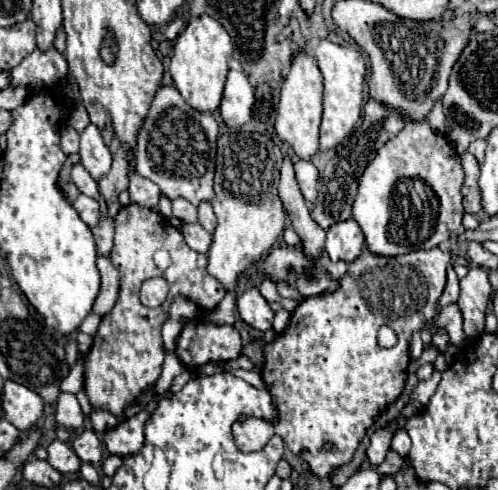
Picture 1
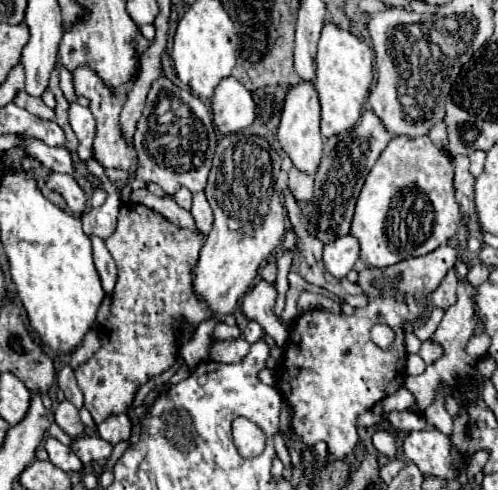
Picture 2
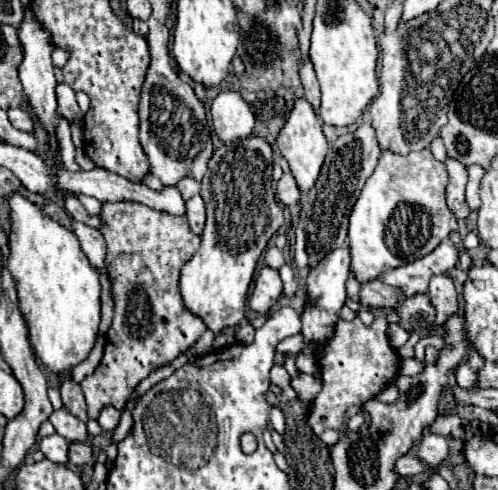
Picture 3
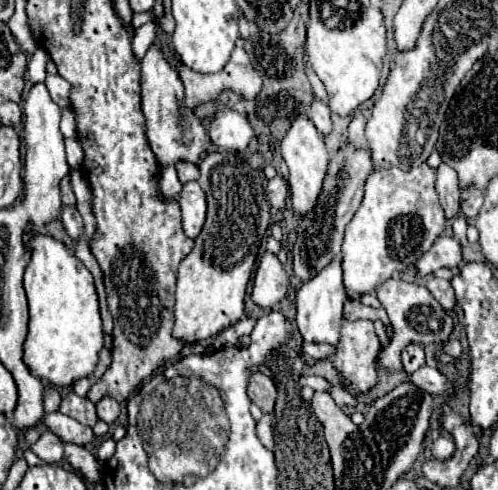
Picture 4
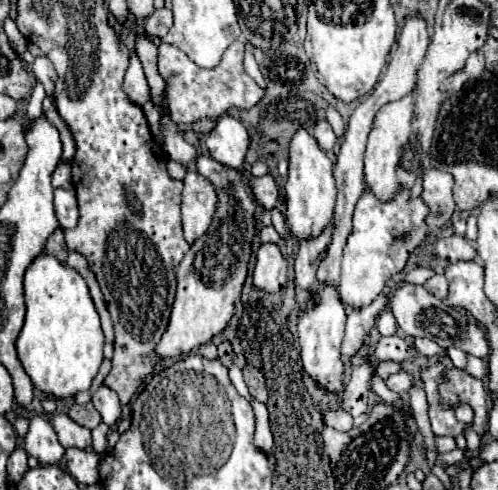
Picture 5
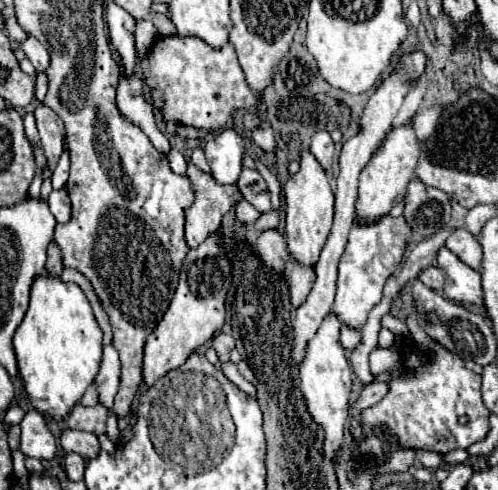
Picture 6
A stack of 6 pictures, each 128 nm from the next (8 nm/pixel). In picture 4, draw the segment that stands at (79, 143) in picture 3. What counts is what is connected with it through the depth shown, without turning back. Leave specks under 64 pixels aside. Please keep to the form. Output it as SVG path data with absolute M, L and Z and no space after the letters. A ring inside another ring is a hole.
M48 74L46 76L46 84L48 84L48 90L50 90L52 100L58 106L70 106L72 104L72 100L70 100L70 84L62 76Z

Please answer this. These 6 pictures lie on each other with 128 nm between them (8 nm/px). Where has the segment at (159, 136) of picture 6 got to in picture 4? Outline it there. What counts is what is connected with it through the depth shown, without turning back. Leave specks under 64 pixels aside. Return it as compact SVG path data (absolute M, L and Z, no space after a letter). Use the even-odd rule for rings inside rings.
M148 22L148 24L140 26L140 28L134 32L134 36L132 36L132 48L134 48L138 60L146 54L146 50L148 50L150 44L154 42L154 38L156 38L156 22Z

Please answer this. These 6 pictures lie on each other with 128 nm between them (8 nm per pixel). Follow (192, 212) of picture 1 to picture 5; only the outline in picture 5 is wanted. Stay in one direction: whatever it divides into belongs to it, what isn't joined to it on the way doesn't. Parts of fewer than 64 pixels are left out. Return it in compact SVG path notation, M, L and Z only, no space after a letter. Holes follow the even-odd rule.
M164 116L160 124L162 124L164 136L166 136L166 140L164 140L164 150L166 150L168 158L174 160L174 162L180 162L184 168L188 168L188 166L196 160L196 150L194 150L194 146L184 140L184 136L178 132L176 124L174 124L170 118Z

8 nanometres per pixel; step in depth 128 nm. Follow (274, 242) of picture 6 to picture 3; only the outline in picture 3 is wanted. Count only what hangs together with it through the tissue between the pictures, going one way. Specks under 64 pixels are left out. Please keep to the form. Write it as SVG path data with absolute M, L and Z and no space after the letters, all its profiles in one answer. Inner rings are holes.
M264 266L256 278L252 296L248 298L248 306L257 313L265 313L278 302L280 296L282 296L282 280L278 272Z

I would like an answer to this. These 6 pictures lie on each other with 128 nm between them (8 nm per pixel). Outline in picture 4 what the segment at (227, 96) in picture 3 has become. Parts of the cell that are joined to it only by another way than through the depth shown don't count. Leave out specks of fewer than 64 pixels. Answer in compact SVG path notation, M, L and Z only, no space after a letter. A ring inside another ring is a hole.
M228 108L226 112L216 114L216 118L210 124L208 134L210 134L212 144L216 144L218 148L244 150L248 142L252 140L254 130L244 114Z

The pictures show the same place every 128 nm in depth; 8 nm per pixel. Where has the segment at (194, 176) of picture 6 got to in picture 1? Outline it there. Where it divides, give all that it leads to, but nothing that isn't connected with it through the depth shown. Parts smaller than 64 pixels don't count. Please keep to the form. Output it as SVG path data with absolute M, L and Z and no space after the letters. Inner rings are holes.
M204 202L204 204L198 206L198 222L208 232L214 232L214 228L216 228L216 216L214 216L214 210L212 210L212 204L210 202Z

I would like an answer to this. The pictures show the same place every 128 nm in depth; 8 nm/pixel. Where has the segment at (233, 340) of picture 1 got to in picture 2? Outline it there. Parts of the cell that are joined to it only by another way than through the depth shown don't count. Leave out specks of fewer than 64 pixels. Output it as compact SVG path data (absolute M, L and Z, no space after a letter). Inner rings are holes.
M224 322L216 324L214 334L212 334L212 342L216 342L216 340L236 340L236 338L240 338L238 326L228 326Z

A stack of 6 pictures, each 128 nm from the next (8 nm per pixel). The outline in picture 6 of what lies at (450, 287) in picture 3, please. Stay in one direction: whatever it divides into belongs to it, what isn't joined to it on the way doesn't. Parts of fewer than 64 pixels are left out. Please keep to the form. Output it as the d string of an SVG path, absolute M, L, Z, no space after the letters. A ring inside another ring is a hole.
M428 266L424 272L420 272L418 278L420 278L420 280L424 282L424 286L428 286L430 290L442 292L442 288L444 288L444 272L442 272L440 268L436 268L436 266Z

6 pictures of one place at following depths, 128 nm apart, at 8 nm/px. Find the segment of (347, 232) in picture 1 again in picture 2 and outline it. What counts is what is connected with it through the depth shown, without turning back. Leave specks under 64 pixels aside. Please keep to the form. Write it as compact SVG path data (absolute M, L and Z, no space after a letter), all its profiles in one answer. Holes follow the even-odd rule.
M352 234L338 236L324 246L324 264L334 278L344 278L360 258L360 244Z

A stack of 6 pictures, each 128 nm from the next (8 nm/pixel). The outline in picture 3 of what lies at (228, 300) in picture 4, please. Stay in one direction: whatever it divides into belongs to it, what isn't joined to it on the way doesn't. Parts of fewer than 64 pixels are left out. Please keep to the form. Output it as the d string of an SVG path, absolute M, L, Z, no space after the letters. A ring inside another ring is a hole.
M258 136L222 144L208 162L200 194L206 202L208 220L202 232L202 246L182 268L180 292L186 308L200 316L208 330L220 332L244 318L248 286L258 258L266 250L268 240L284 224L272 180L270 144Z

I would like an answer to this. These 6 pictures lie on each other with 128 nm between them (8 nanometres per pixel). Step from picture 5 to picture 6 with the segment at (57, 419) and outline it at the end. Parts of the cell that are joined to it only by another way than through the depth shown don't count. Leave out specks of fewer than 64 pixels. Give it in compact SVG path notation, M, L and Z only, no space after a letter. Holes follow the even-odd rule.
M64 430L60 436L60 444L62 450L68 452L76 452L80 456L84 456L86 460L92 460L98 456L100 446L98 446L98 438L92 432L82 432L82 430Z

